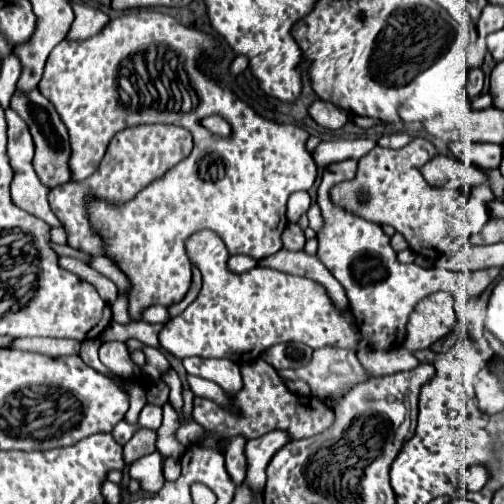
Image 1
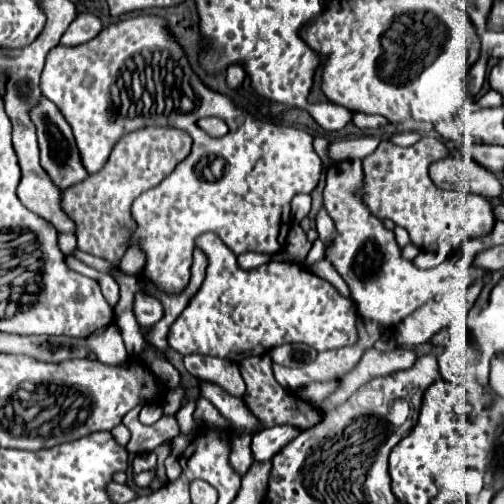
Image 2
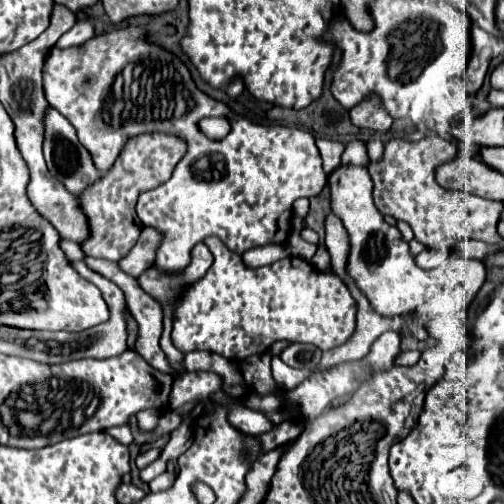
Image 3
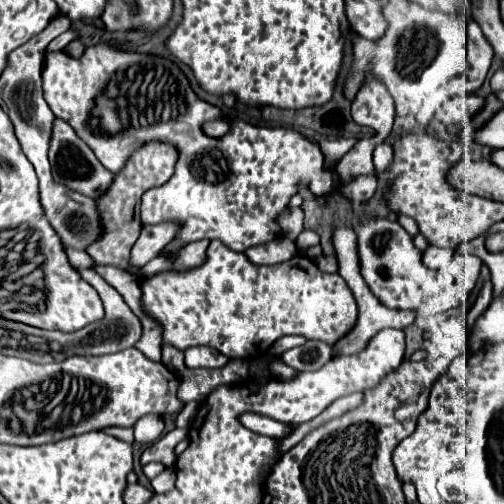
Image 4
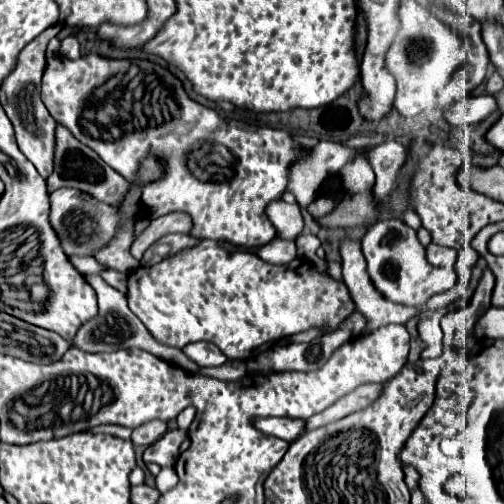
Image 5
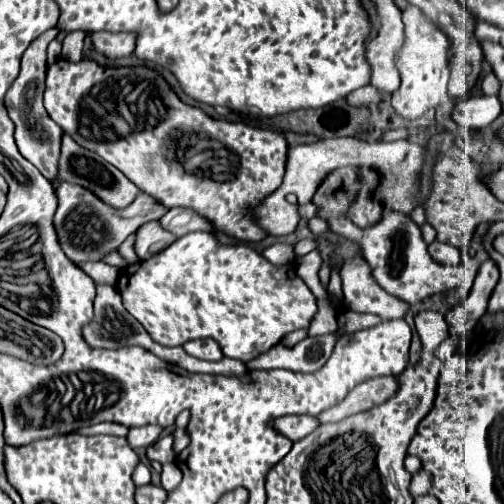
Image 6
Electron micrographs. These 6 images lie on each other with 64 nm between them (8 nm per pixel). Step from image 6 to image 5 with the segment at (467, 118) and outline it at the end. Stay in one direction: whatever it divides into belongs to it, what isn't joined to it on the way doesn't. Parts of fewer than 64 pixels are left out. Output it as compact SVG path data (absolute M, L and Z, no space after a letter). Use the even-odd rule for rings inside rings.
M468 96L460 102L456 102L450 110L448 110L448 120L454 126L474 126L480 124L482 120L486 120L492 112L496 112L496 100L494 96Z

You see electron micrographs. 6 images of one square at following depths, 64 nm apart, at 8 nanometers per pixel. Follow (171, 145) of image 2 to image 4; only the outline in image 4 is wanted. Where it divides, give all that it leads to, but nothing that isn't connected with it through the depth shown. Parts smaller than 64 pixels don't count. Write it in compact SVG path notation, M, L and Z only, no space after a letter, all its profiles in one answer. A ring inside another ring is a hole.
M150 142L142 146L136 154L132 154L132 160L128 160L124 172L116 174L116 180L110 188L110 192L104 194L104 198L98 200L98 208L104 214L104 236L88 246L88 254L94 258L96 264L104 266L116 266L126 270L128 274L136 276L138 270L130 266L130 248L136 242L142 222L140 222L140 196L144 190L152 186L162 186L172 174L176 164L176 150L170 144L164 142Z

